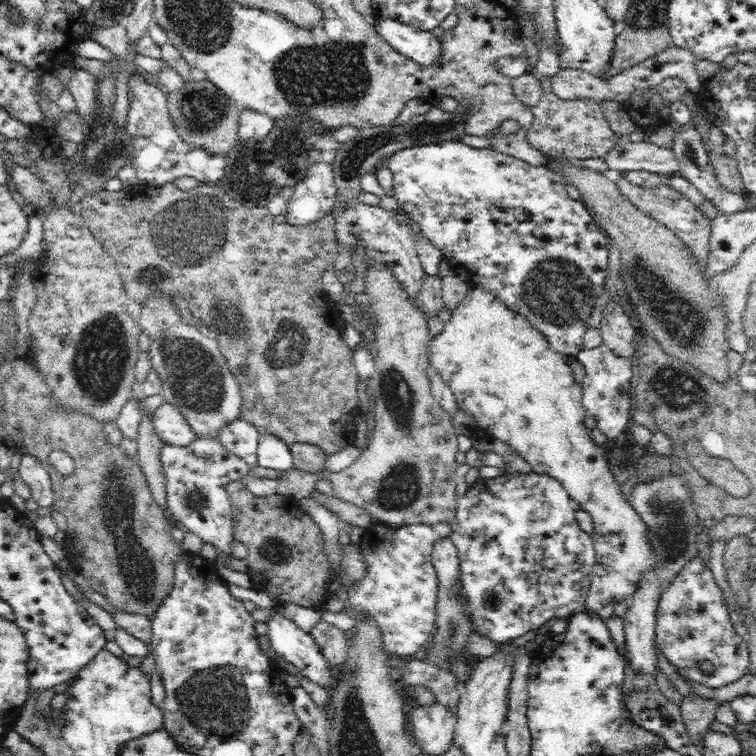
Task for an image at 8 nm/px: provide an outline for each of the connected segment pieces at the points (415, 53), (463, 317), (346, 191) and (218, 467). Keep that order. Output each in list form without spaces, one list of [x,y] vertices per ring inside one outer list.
[[[385,16],[379,17],[377,23],[374,20],[374,27],[392,48],[418,64],[430,66],[442,56],[440,38],[430,31]]]
[[[481,286],[468,288],[460,305],[451,311],[451,319],[429,342],[429,362],[452,389],[457,406],[476,421],[474,430],[488,432],[519,453],[536,474],[555,478],[562,483],[572,502],[591,514],[591,534],[596,551],[591,585],[584,602],[586,612],[597,614],[610,602],[628,601],[636,592],[640,574],[658,564],[658,557],[648,541],[648,527],[620,491],[610,471],[604,446],[592,440],[586,428],[586,408],[582,405],[582,385],[573,377],[569,359],[550,348],[548,339],[536,330],[525,316],[510,310],[497,296]]]
[[[458,102],[456,112],[444,112],[438,107],[432,107],[427,113],[415,115],[407,122],[398,126],[382,125],[360,129],[360,132],[346,140],[340,146],[333,162],[334,179],[337,186],[336,208],[344,208],[350,200],[356,200],[363,189],[360,187],[361,178],[375,171],[384,158],[391,158],[398,152],[404,152],[416,146],[425,146],[442,141],[459,141],[465,133],[467,120],[473,113],[473,104]]]
[[[197,436],[188,446],[163,443],[161,463],[166,477],[167,515],[172,515],[183,529],[189,529],[206,543],[213,544],[218,553],[231,554],[233,535],[232,503],[227,488],[229,482],[243,480],[250,471],[248,463],[228,452],[219,439]]]

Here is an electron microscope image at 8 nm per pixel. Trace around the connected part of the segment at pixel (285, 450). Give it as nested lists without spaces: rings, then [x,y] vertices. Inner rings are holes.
[[[272,434],[259,435],[256,454],[258,465],[264,468],[284,471],[293,467],[289,446]]]

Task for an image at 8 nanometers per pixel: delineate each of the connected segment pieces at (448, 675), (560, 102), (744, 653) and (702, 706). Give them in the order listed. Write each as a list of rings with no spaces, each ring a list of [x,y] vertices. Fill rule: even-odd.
[[[410,660],[395,670],[397,677],[413,687],[423,685],[434,693],[437,702],[452,712],[457,712],[462,684],[452,674],[452,670],[444,671],[428,660]]]
[[[550,78],[539,79],[542,87],[542,98],[536,106],[531,107],[533,112],[532,127],[528,130],[528,143],[537,149],[542,155],[552,159],[566,159],[566,160],[586,160],[586,158],[604,158],[613,147],[616,147],[620,140],[616,137],[610,129],[609,122],[604,116],[600,103],[595,100],[582,99],[578,100],[564,100],[554,94]]]
[[[699,555],[683,566],[660,595],[655,632],[658,649],[688,682],[720,688],[749,674],[748,644],[734,629],[722,601],[722,589]],[[702,661],[708,661],[714,666],[712,674],[705,674],[701,670]]]
[[[696,694],[692,698],[683,697],[679,704],[682,718],[693,743],[696,743],[699,750],[703,750],[704,735],[709,731],[710,724],[715,720],[714,713],[722,704],[719,700],[712,698],[706,700]]]

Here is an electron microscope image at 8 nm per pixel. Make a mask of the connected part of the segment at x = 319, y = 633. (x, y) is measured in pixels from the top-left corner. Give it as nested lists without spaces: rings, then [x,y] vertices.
[[[321,621],[309,632],[315,644],[320,648],[322,655],[328,662],[328,667],[337,669],[348,659],[348,634],[336,626]]]

